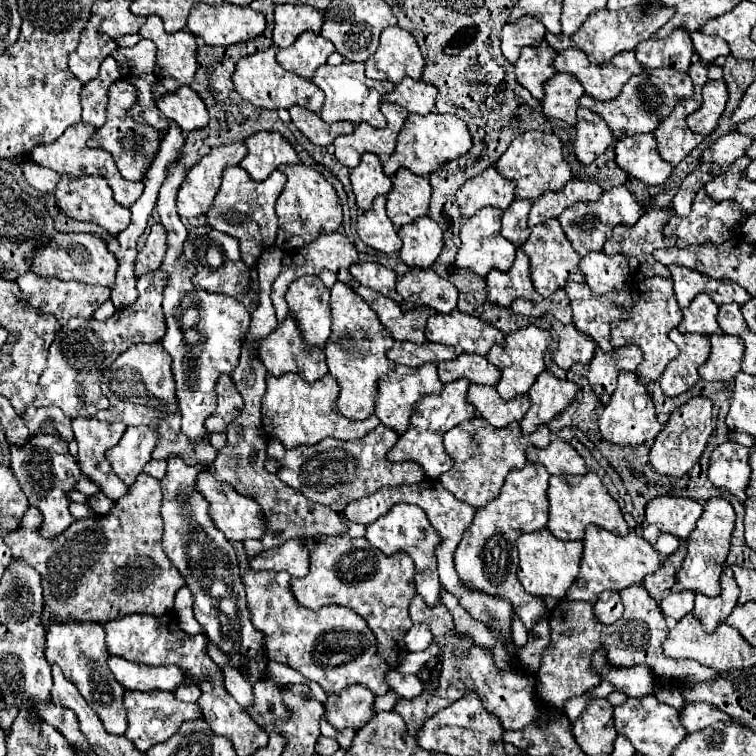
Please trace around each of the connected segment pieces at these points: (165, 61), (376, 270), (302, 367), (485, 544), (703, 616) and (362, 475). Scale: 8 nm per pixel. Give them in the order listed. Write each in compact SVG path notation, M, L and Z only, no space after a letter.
M149 16L139 30L141 38L149 38L157 46L155 76L167 92L193 82L197 70L197 42L189 30L167 34L159 16Z
M361 262L361 264L353 264L351 268L353 278L361 284L361 286L369 286L377 292L381 292L383 296L395 300L401 304L401 296L395 290L395 282L397 282L397 274L389 268L385 268L383 264L377 262Z
M291 316L285 318L283 324L277 326L275 332L271 332L267 338L259 340L259 358L263 360L265 368L273 376L281 376L285 372L295 372L307 382L315 382L327 374L327 364L325 364L325 354L321 348L309 348L301 340L301 332Z
M529 460L523 468L511 470L505 478L505 484L501 486L499 498L491 500L483 508L477 508L473 524L465 530L463 540L455 552L455 568L459 578L471 588L507 598L527 628L533 628L535 620L539 620L539 616L545 614L545 608L539 597L523 592L523 586L519 584L519 560L515 542L521 534L545 528L549 518L547 480L549 472L545 468L539 468L539 464L531 464Z
M723 572L721 576L721 594L715 598L703 596L703 594L695 594L695 610L693 614L699 618L699 622L703 624L705 632L713 632L717 628L719 622L723 622L733 606L737 604L737 596L739 596L739 588L735 584L733 574Z
M377 426L365 438L359 440L337 440L327 438L313 446L299 446L299 448L283 448L279 440L269 438L267 442L267 456L271 460L279 460L279 480L287 486L299 490L311 502L323 504L341 512L349 502L369 496L383 486L401 486L401 484L419 484L423 478L423 468L415 462L389 462L387 452L397 444L399 434L387 426Z

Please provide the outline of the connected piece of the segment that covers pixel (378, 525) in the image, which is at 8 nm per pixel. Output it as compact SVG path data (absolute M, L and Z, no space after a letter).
M395 504L391 512L383 514L379 520L371 522L367 526L367 542L375 548L379 548L383 554L395 554L395 550L405 550L415 562L415 588L417 594L423 596L427 606L435 606L441 602L441 584L437 576L437 560L435 560L435 548L439 544L439 532L431 528L431 522L427 522L425 512L419 506L409 504Z

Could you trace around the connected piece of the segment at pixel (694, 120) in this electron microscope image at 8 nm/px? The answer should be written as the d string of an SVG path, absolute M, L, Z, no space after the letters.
M709 80L703 88L703 104L699 110L687 116L687 126L701 136L709 136L719 124L719 116L723 114L725 104L727 86L723 84L723 80Z

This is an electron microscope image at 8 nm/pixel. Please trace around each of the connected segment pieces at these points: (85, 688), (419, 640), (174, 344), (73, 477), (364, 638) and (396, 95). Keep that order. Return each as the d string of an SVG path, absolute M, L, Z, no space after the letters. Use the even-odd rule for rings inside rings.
M51 622L47 626L47 644L45 644L45 658L47 662L59 664L65 678L77 686L79 694L87 700L87 704L97 712L103 720L107 732L121 736L127 730L127 716L123 708L123 688L115 682L107 668L107 648L105 648L105 632L101 624L95 622Z
M413 624L413 628L405 634L405 646L409 652L417 652L417 650L427 650L431 644L431 632L429 628L425 628L423 624Z
M179 162L171 164L167 178L159 190L159 198L157 198L159 220L167 230L167 254L161 264L161 270L165 270L169 274L169 280L165 286L165 298L163 298L167 334L163 336L161 344L173 356L173 376L175 376L175 384L177 384L177 400L179 400L181 416L183 416L181 418L183 434L195 444L207 436L203 422L217 408L215 382L217 382L219 374L231 374L239 362L243 338L249 332L251 314L235 298L231 298L227 294L211 294L211 292L199 290L191 284L191 276L195 274L195 268L191 264L187 264L185 258L181 256L183 242L187 238L187 228L183 226L183 222L177 214L177 208L175 208L175 196L177 196L177 190L183 180L185 180L185 168ZM191 310L197 310L195 322L193 322L193 318L187 320L187 314ZM187 330L193 330L199 336L197 342L191 344L187 340L187 336L185 336Z
M39 432L39 436L31 436L31 440L27 440L27 444L19 448L9 446L9 452L11 452L9 468L13 470L25 496L29 498L29 504L39 508L43 514L43 528L39 528L39 532L45 538L55 538L57 534L67 530L75 520L69 512L69 502L71 502L69 492L75 490L75 484L79 482L81 476L77 460L69 454L67 442L55 436L55 432L45 432L45 434Z
M255 572L243 576L251 620L257 630L265 634L265 648L269 660L283 662L301 672L307 680L317 682L327 694L343 692L351 684L363 684L375 696L387 694L385 676L391 666L379 656L375 634L367 628L363 618L337 604L327 604L319 610L303 608L291 592L291 576L287 572Z
M403 78L391 94L383 96L385 102L395 102L407 108L407 112L421 116L435 110L435 98L437 98L437 88L433 84L411 78Z

